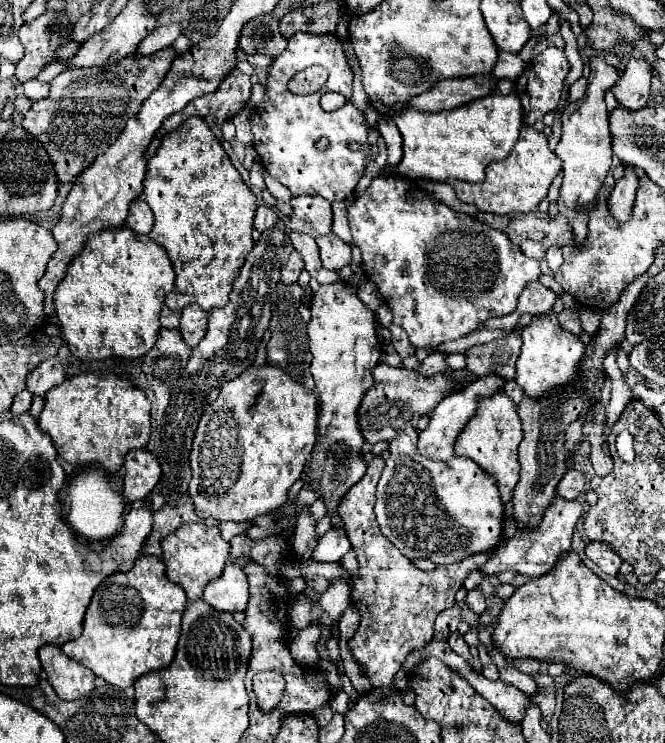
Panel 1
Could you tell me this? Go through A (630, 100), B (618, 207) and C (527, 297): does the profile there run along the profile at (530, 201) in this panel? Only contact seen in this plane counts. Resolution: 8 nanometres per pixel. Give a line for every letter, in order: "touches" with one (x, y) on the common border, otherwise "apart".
A: apart
B: apart
C: apart

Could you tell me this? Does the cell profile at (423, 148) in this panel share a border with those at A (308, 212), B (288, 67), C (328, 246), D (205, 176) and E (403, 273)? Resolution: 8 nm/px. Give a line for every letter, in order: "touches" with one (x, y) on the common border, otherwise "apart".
A: apart
B: apart
C: apart
D: apart
E: touches (404, 176)

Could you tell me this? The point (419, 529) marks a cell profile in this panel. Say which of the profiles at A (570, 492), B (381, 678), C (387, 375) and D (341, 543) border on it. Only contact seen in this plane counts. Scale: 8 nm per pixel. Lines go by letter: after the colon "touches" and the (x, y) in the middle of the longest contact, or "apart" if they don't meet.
A: apart
B: touches (379, 524)
C: touches (399, 431)
D: apart

